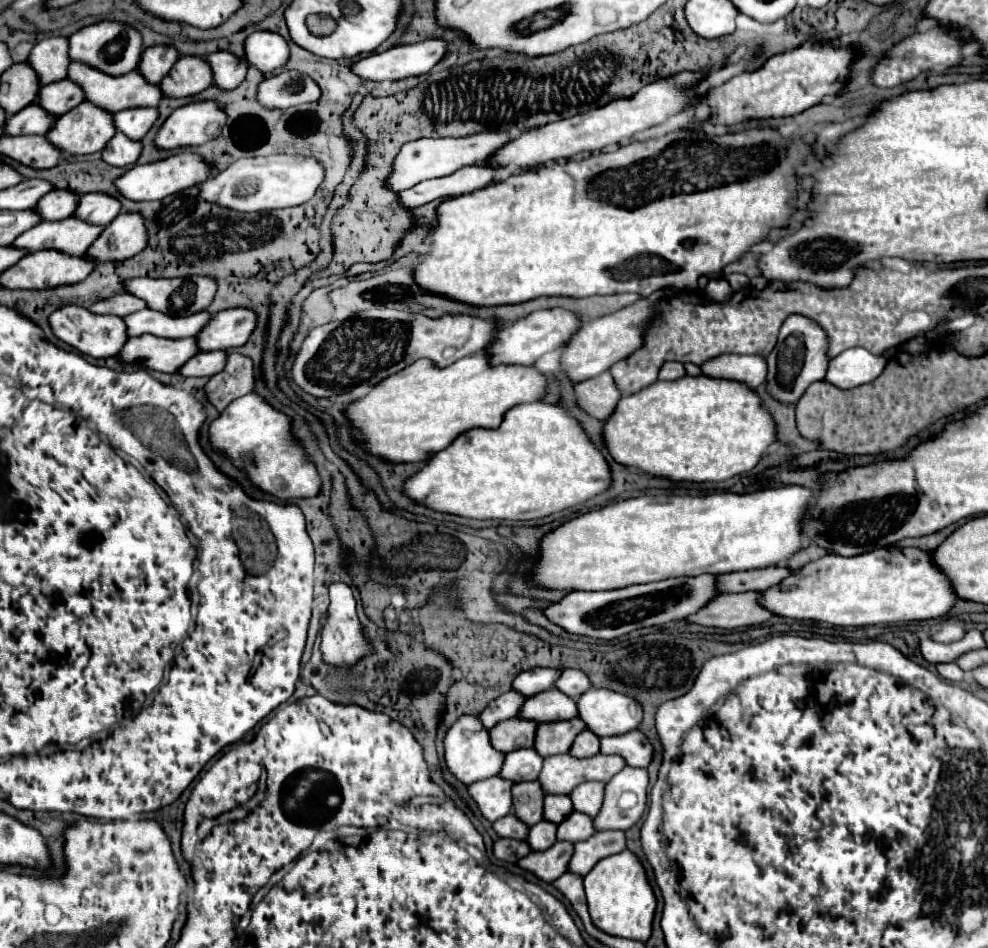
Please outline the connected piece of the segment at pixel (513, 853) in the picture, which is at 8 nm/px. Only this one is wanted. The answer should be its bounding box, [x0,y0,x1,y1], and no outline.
[494,839,530,863]

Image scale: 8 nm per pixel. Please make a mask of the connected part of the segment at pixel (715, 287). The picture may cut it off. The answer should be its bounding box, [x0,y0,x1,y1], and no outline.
[704,279,734,301]

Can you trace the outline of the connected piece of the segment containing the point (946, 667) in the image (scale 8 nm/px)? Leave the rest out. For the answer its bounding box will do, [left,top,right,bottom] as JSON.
[936,663,964,681]

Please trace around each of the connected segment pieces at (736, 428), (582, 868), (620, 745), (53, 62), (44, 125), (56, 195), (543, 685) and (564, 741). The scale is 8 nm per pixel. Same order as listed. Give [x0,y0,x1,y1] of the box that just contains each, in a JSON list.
[[604,375,778,483],[570,831,626,875],[600,729,654,767],[28,37,70,85],[6,101,56,135],[38,189,78,221],[512,667,562,695],[534,717,586,757]]

